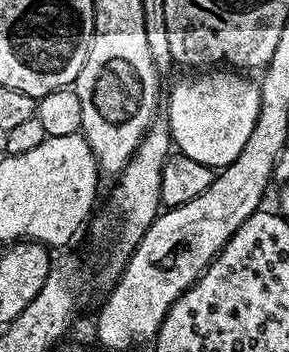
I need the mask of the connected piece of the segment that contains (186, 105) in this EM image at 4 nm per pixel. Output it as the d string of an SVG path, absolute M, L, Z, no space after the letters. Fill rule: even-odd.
M234 74L230 80L230 88L222 80L214 76L198 76L195 80L186 80L178 84L170 92L170 139L173 147L181 155L192 158L204 166L221 170L228 167L240 154L242 144L248 142L252 134L252 126L256 126L256 118L260 114L260 90L255 81L250 81L246 74Z

